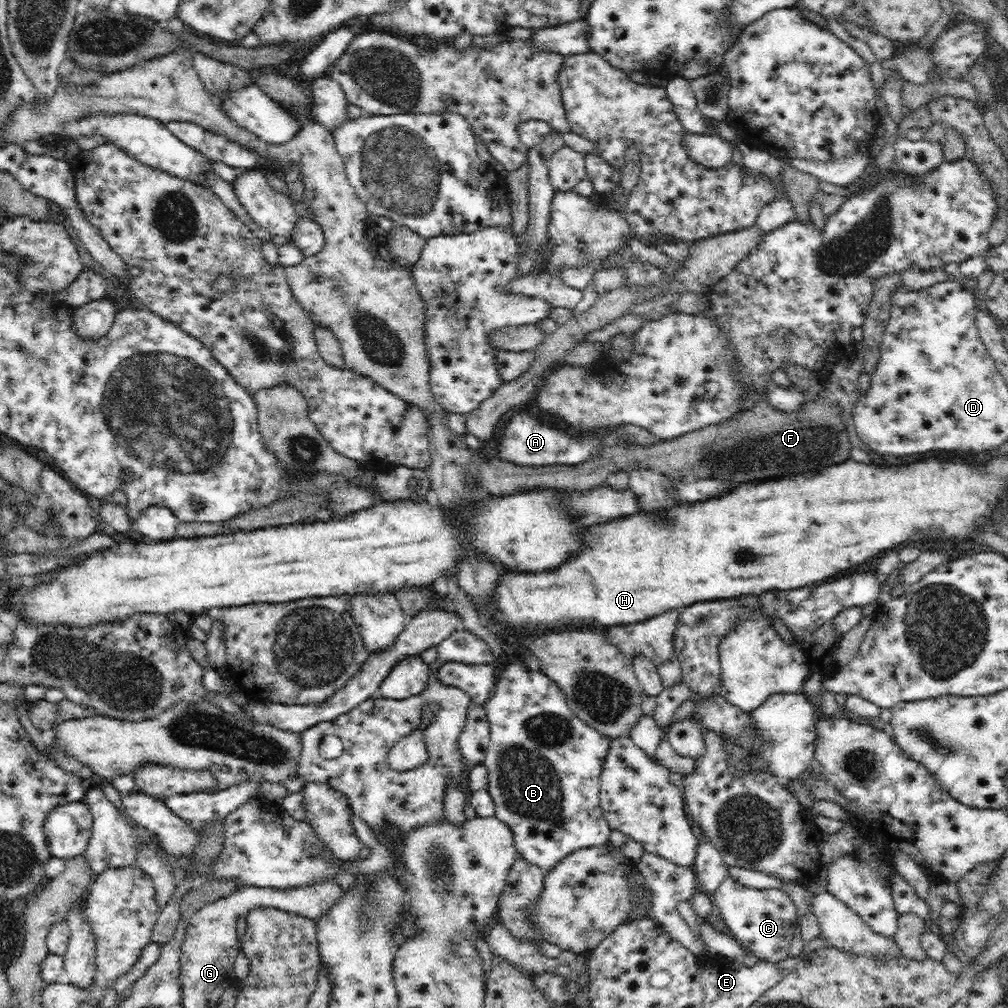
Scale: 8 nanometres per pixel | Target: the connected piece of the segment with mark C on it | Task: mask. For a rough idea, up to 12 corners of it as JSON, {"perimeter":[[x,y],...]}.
{"perimeter":[[728,876],[712,895],[746,955],[789,956],[796,905]]}

